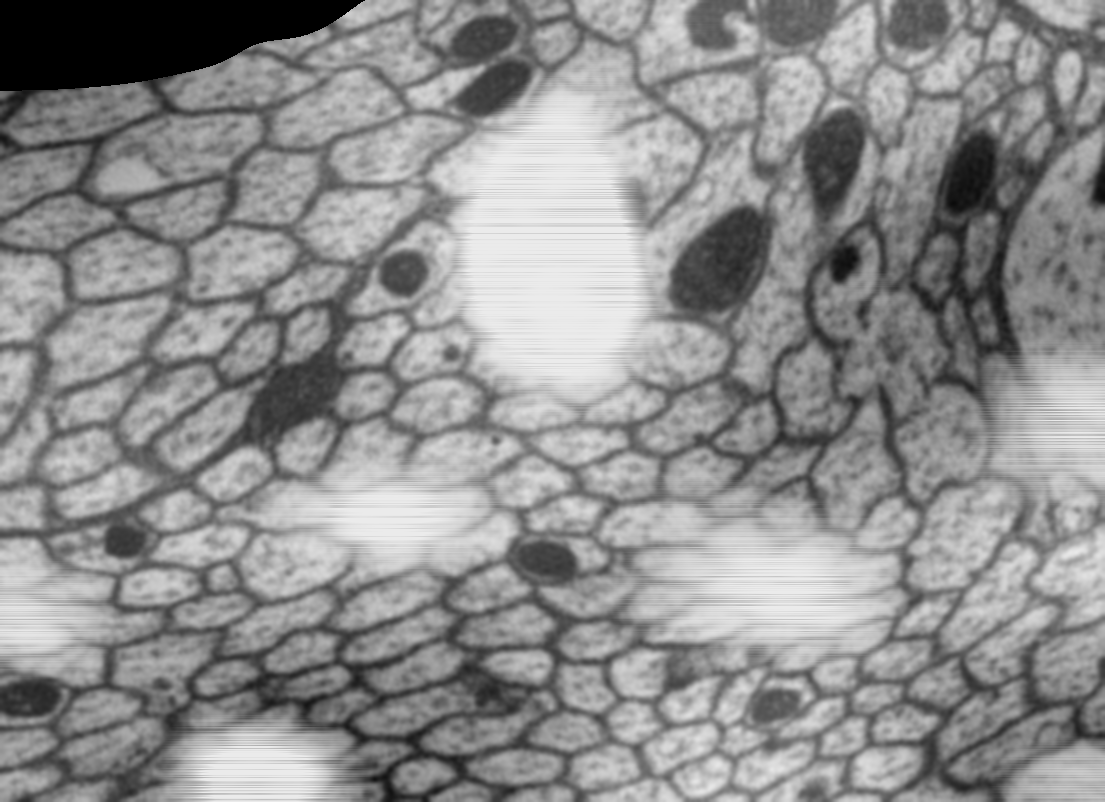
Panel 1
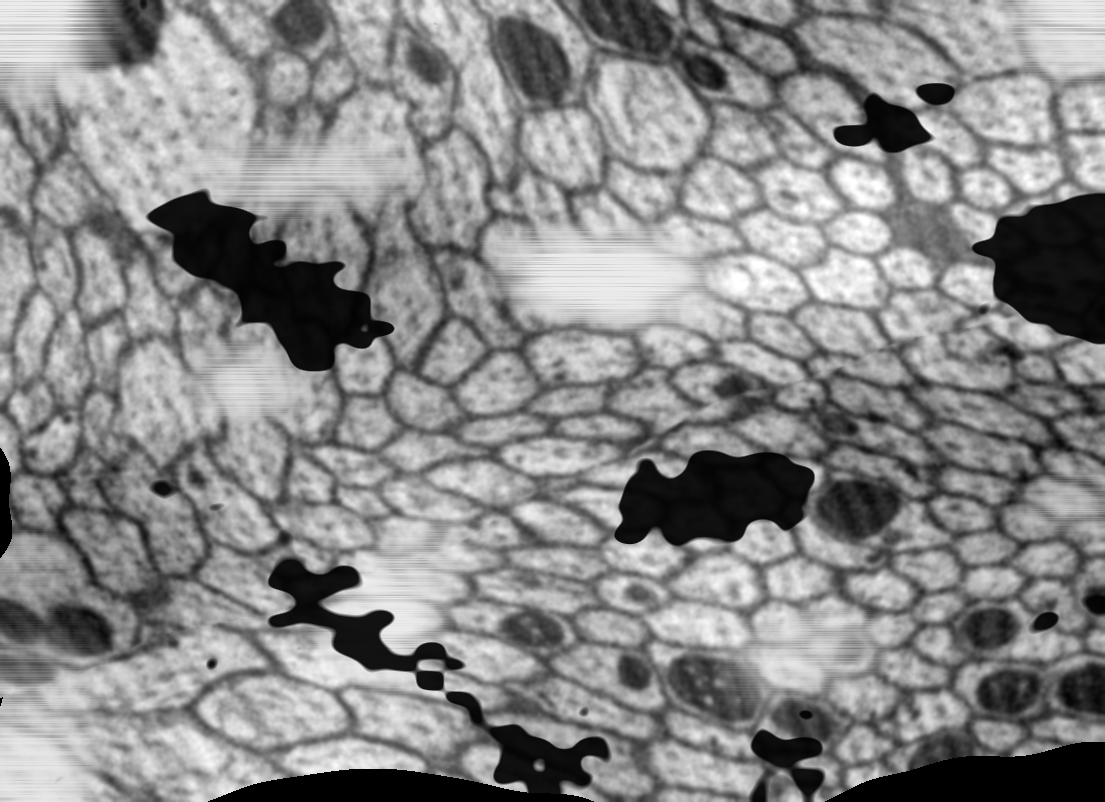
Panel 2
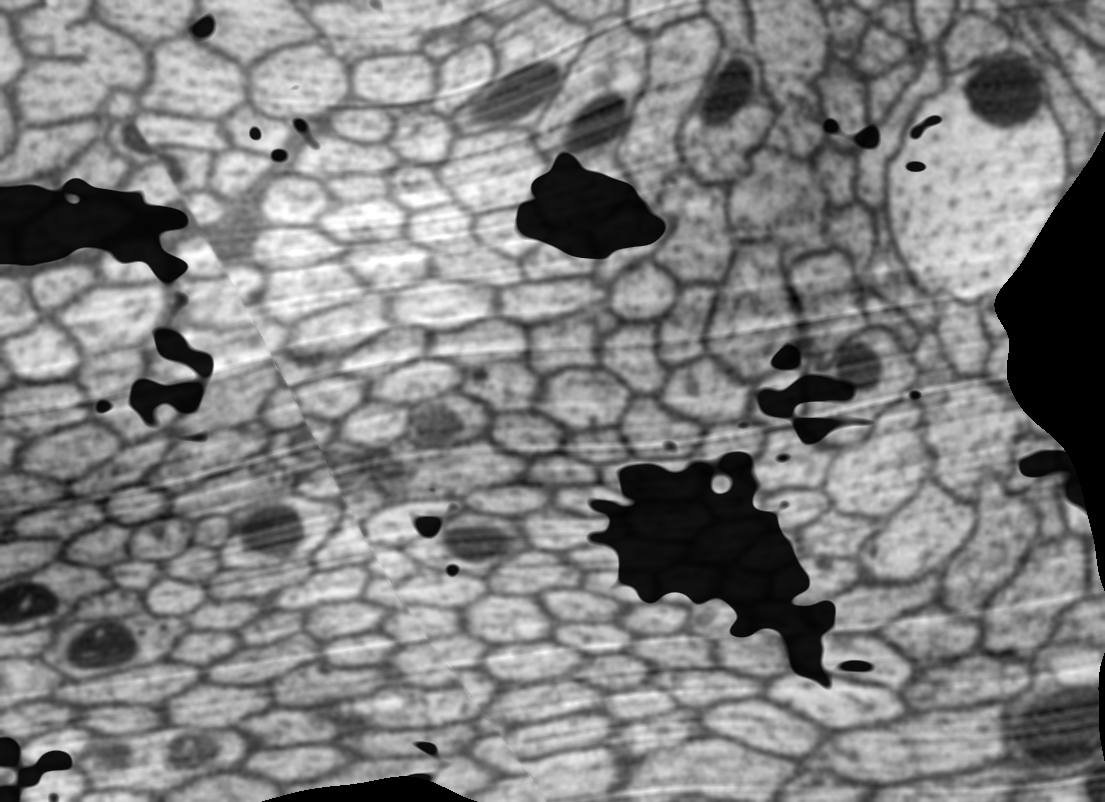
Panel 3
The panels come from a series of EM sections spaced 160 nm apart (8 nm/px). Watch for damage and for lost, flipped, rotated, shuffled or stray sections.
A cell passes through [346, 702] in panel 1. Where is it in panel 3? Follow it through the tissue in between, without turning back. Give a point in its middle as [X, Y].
[213, 531]

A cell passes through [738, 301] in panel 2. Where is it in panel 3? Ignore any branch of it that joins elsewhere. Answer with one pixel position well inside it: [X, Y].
[437, 303]

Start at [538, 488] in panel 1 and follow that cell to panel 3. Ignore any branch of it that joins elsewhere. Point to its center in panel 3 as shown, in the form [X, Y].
[497, 339]

